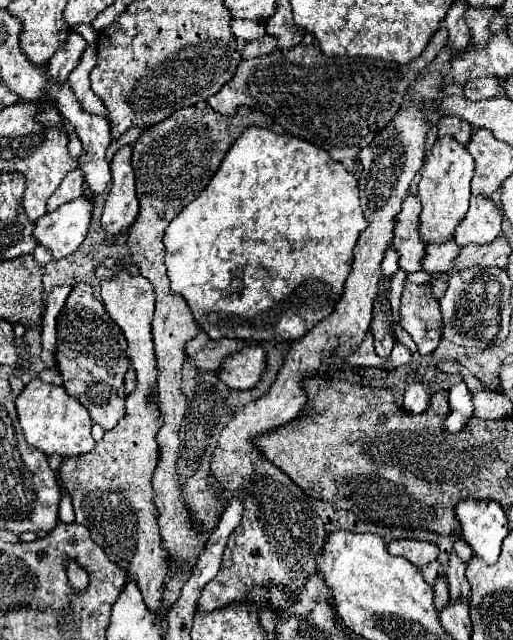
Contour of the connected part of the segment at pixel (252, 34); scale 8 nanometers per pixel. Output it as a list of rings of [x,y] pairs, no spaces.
[[[236,19],[232,21],[232,33],[238,39],[244,41],[258,41],[260,37],[264,37],[264,23],[254,23],[254,21],[246,21],[246,19]]]

